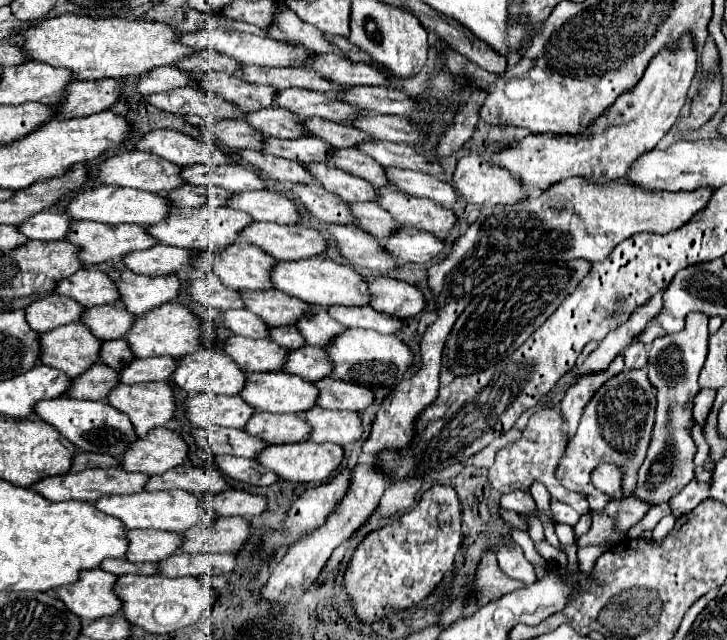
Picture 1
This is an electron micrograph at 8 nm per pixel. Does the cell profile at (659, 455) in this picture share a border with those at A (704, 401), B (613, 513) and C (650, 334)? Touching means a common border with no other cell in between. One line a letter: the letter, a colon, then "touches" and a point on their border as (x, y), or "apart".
A: touches (692, 402)
B: touches (641, 500)
C: touches (656, 337)

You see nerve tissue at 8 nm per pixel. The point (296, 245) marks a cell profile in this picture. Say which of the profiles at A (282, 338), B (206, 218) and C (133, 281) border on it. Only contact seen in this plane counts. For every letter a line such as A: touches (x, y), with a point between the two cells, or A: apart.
A: apart
B: touches (244, 229)
C: apart

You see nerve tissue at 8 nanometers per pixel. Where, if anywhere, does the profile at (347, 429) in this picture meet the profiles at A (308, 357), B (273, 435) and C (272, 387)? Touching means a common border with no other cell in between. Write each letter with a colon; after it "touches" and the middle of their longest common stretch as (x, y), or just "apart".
A: apart
B: touches (308, 425)
C: touches (308, 409)

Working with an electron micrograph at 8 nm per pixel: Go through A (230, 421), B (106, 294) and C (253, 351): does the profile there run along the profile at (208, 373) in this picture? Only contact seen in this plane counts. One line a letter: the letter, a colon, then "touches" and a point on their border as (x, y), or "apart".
A: touches (214, 393)
B: apart
C: touches (233, 360)

